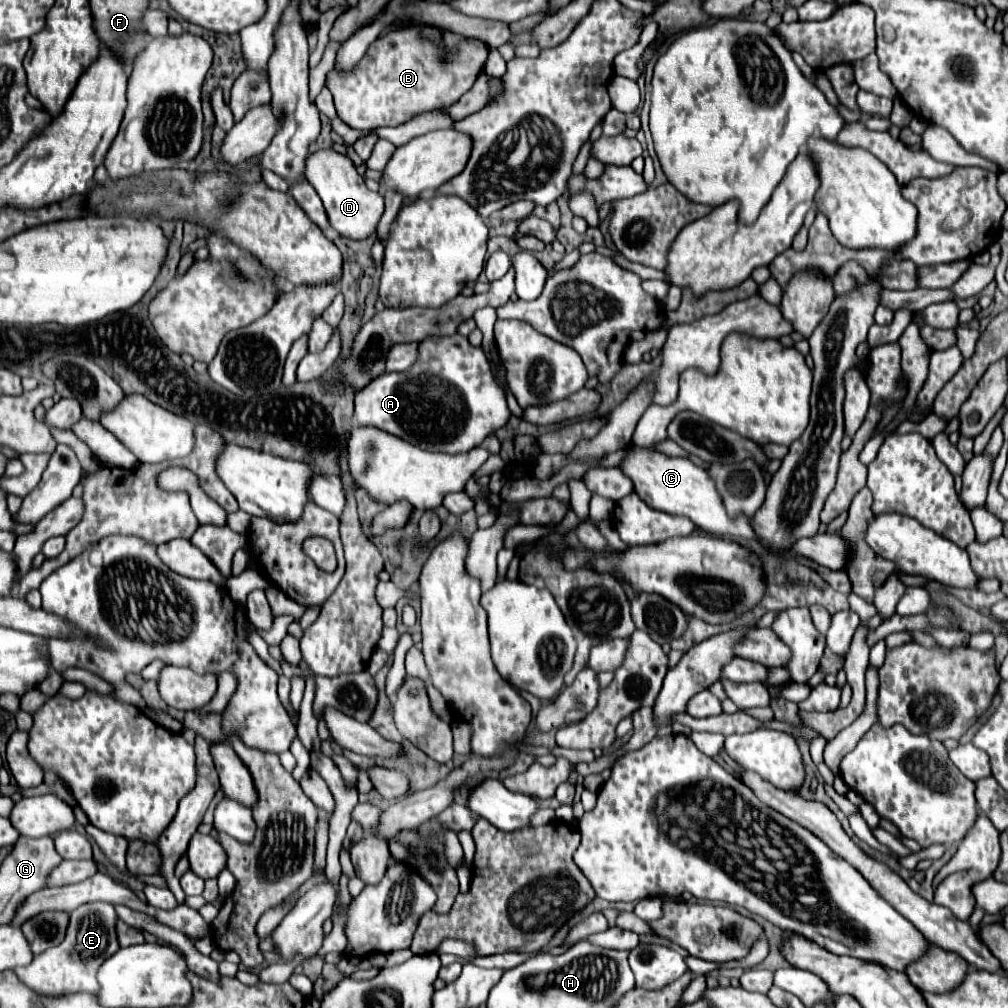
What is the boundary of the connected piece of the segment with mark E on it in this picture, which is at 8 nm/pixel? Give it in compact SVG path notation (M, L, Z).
M91 902L79 906L77 910L71 912L65 940L59 946L47 948L45 952L37 954L29 966L15 968L15 974L23 984L27 984L41 996L57 998L77 992L97 992L99 984L95 974L99 970L99 964L103 964L111 954L119 950L115 922L117 922L115 908L107 902Z

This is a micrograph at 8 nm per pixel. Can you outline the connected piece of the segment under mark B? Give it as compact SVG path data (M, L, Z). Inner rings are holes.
M409 20L409 26L397 28L375 40L353 70L343 72L333 68L327 72L327 88L335 98L337 116L345 124L359 130L399 126L415 114L455 104L473 86L487 60L487 44L479 38L443 30L443 46L435 48L435 44L421 36L423 28L423 22Z

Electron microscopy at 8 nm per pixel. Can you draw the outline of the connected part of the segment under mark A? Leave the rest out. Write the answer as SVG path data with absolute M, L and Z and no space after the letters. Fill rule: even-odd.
M461 334L455 336L427 336L419 344L417 362L405 372L383 374L361 388L355 394L355 420L357 424L375 424L387 432L395 432L403 440L429 450L429 452L447 452L459 454L479 446L491 432L503 428L509 422L507 396L501 386L495 384L489 360L481 346L471 346L469 340Z

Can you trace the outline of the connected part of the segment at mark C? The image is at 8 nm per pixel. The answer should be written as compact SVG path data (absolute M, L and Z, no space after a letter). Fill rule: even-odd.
M631 446L631 450L625 454L621 466L623 474L627 474L633 482L633 492L649 506L661 512L677 514L689 518L697 528L703 528L713 534L737 534L745 538L755 538L749 518L741 516L735 520L729 520L723 502L719 500L719 494L715 492L715 482L707 476L707 472L701 466L695 466L687 458L673 458L663 452L657 452L653 448L639 448Z

